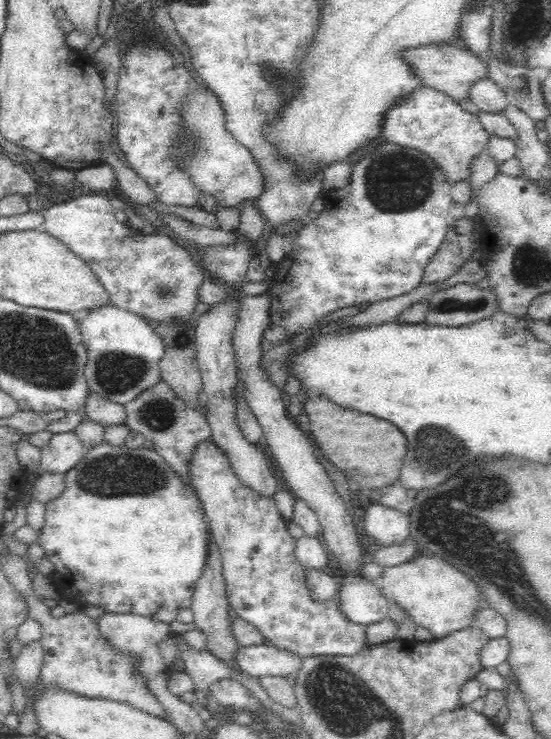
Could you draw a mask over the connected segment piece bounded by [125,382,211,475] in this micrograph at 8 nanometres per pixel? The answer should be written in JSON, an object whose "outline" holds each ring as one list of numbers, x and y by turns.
{"outline":[[160,382,159,387,136,397,136,400,132,400,125,408,127,426,142,433,146,440,151,441,154,449,158,450,160,455,182,475,186,455,193,450,194,444,200,443,202,439,211,439,211,429,205,416,186,406,164,382]]}

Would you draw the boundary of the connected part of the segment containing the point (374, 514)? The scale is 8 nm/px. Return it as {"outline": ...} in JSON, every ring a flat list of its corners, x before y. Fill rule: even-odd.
{"outline":[[374,503,362,518,361,532,371,538,374,546,399,545,410,536,408,518,389,506]]}

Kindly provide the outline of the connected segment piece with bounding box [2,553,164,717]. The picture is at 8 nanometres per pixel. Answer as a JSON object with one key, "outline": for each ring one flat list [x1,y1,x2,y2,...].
{"outline":[[11,554,2,558,2,568,13,586,28,594,29,618,41,624,40,645,43,648,42,686,60,689,60,692,74,693,88,700,104,699,130,705,148,714,164,717,164,707,159,703,155,690,151,689,151,677,144,668,144,658,138,651,115,646,100,630,98,618,84,613,66,613,52,616,50,608,30,595,30,579,26,574,24,561]]}

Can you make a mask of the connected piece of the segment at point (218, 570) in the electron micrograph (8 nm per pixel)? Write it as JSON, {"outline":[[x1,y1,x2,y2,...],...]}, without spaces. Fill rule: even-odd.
{"outline":[[216,545,211,546,211,556,207,558,207,566,197,582,195,592,193,593,190,608,193,612,193,622,195,628,204,635,204,646,215,658,218,658,232,673,236,676,246,677,248,680,259,682,260,676,254,674,247,674,240,665,240,649,243,647,239,644,235,637,235,631,232,628,233,620,230,620,230,603,227,597,226,579,223,577,223,564,221,555,219,554]]}

